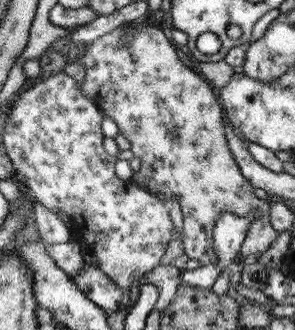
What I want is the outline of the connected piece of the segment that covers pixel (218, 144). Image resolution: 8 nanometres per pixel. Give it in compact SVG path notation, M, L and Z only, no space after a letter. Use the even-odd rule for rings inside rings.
M133 21L118 25L90 43L77 60L80 66L84 66L84 79L80 84L82 94L96 103L105 117L112 118L119 125L121 132L130 141L134 156L140 158L140 169L134 172L131 182L154 194L161 192L168 199L174 195L178 197L183 218L184 251L190 259L206 261L206 248L213 241L212 229L224 211L244 217L252 210L260 210L260 217L252 221L245 235L240 257L246 259L248 255L264 253L279 235L271 225L270 203L256 197L254 186L241 173L234 160L224 133L224 116L216 90L204 76L180 61L175 44L165 31L149 24L134 33L136 27L137 23ZM128 32L134 34L130 44L126 42Z

